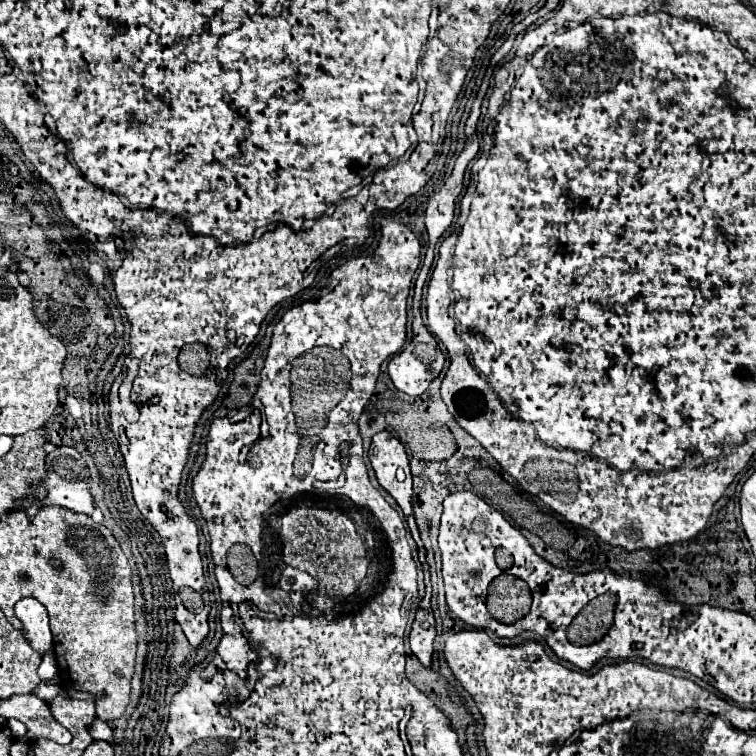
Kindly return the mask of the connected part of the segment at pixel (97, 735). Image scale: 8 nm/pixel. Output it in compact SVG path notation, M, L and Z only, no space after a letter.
M94 720L94 726L90 726L90 730L92 730L94 740L106 740L106 742L110 742L114 746L114 736L112 736L112 730L110 730L110 726L106 722Z

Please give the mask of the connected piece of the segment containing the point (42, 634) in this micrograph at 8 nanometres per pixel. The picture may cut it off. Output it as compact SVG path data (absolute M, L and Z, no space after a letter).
M24 598L16 604L16 616L24 624L24 636L30 638L30 646L36 648L38 652L46 652L52 646L52 636L48 630L48 614L38 600Z

